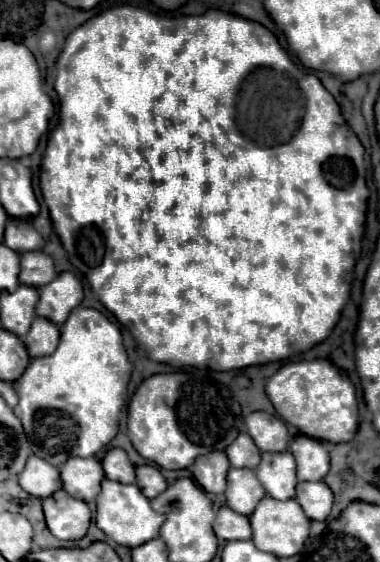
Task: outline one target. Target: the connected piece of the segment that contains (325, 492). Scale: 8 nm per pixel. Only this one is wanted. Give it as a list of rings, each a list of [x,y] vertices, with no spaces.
[[[324,481],[316,483],[298,483],[296,501],[308,515],[308,519],[324,521],[332,509],[332,491]]]

